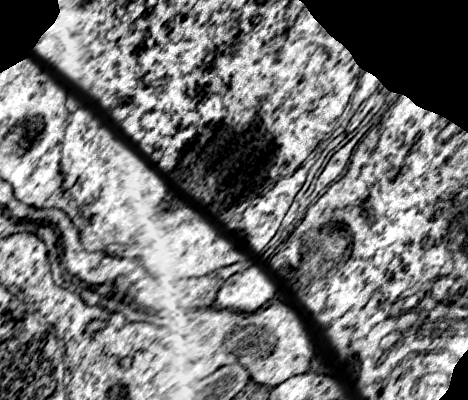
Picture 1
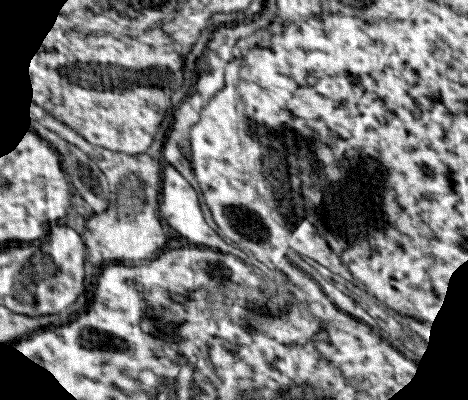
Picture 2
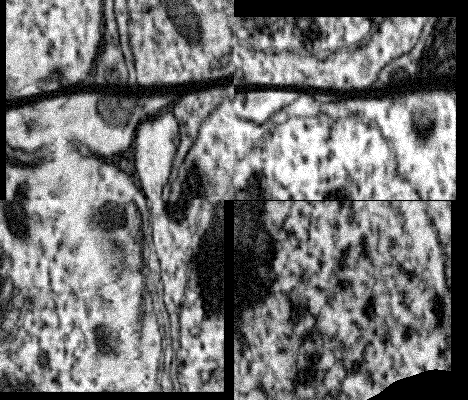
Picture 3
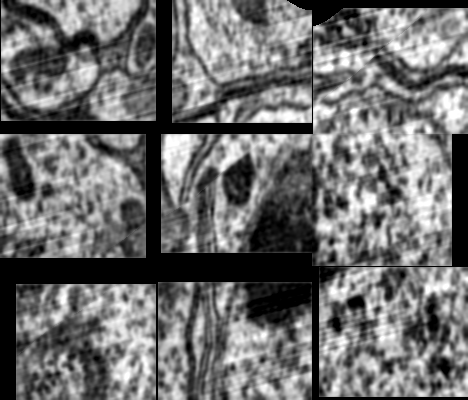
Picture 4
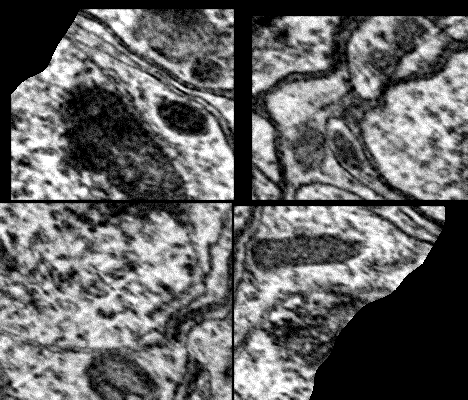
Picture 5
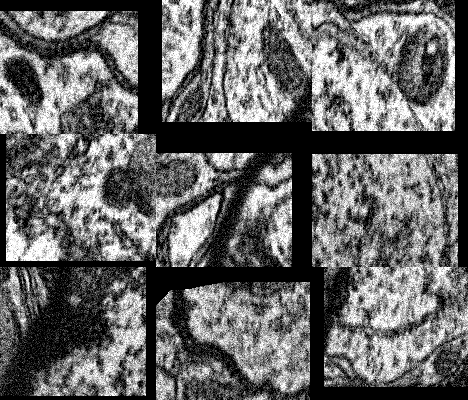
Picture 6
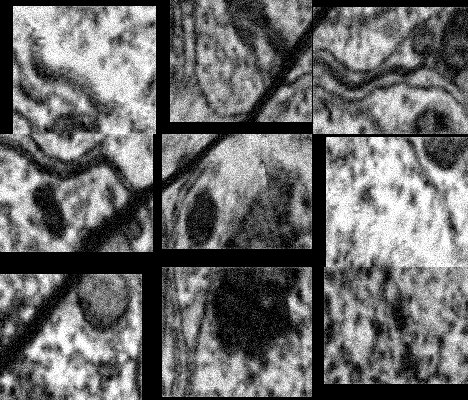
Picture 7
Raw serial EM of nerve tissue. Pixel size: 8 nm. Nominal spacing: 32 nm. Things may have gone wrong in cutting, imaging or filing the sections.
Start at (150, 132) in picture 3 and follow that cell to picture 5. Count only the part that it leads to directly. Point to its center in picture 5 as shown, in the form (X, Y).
(256, 136)

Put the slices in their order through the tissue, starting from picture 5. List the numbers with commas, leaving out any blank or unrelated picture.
5, 6, 2, 7, 4, 1, 3

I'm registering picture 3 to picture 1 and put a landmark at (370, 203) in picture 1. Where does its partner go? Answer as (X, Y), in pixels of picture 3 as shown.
(116, 349)

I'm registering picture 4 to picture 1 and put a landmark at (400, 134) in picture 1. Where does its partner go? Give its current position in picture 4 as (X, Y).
(163, 397)

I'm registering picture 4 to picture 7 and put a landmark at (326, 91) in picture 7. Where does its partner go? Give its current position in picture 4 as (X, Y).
(383, 91)

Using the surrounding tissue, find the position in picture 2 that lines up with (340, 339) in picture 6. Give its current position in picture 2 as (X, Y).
(195, 10)

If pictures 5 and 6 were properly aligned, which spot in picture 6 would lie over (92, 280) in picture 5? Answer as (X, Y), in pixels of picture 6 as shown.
(358, 179)

